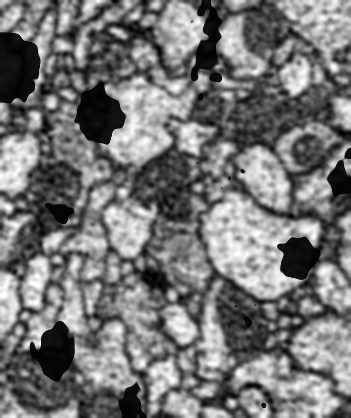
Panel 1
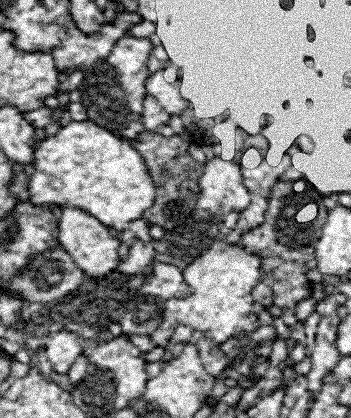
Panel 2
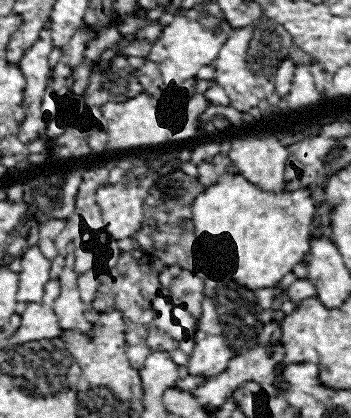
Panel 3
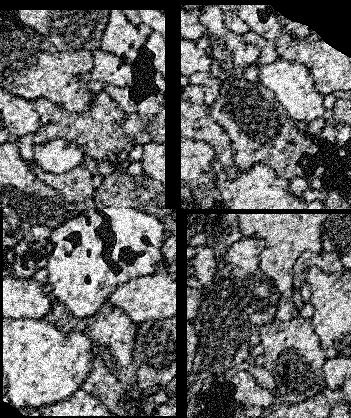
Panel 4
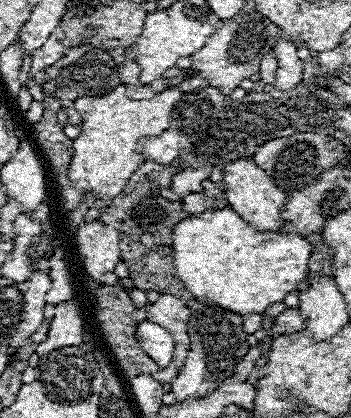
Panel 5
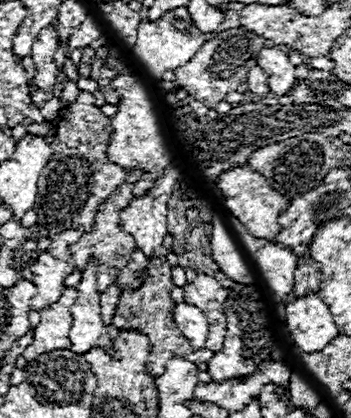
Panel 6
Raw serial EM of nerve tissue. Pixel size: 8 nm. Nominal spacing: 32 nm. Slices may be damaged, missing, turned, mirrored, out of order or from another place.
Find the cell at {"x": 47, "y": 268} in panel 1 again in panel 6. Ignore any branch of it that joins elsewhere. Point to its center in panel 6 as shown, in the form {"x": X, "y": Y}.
{"x": 49, "y": 275}

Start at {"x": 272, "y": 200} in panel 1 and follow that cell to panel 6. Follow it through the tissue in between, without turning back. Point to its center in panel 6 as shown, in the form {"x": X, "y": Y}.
{"x": 250, "y": 201}

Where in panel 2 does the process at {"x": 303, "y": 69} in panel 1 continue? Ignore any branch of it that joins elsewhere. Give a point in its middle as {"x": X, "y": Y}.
{"x": 62, "y": 348}

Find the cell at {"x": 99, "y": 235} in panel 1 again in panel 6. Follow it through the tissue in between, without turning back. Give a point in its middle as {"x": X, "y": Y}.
{"x": 114, "y": 248}

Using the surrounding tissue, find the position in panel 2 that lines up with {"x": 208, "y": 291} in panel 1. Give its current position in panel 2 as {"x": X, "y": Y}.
{"x": 139, "y": 129}

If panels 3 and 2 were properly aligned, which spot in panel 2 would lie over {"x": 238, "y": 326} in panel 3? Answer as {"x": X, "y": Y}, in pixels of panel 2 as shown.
{"x": 104, "y": 83}

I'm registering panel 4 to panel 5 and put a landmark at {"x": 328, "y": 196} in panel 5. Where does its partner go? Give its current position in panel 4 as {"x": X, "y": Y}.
{"x": 111, "y": 356}

